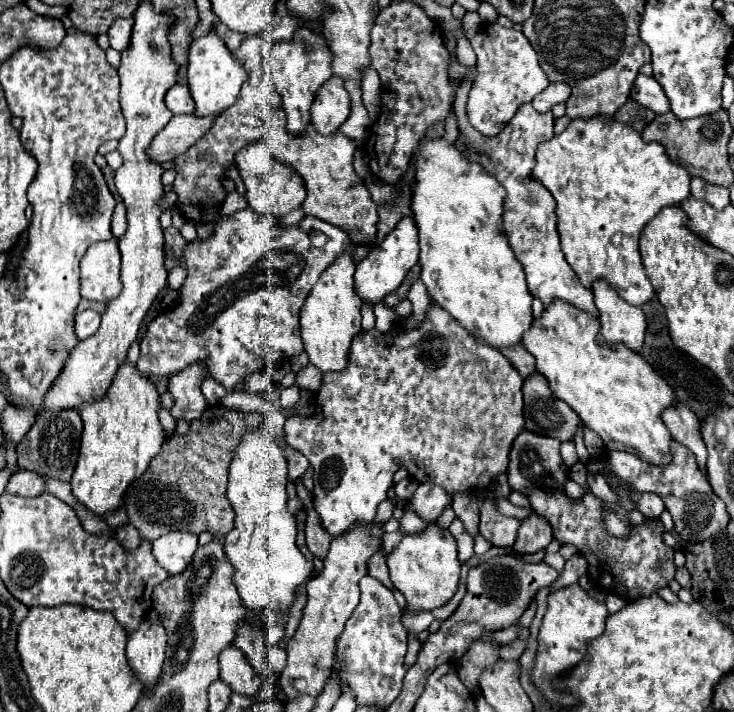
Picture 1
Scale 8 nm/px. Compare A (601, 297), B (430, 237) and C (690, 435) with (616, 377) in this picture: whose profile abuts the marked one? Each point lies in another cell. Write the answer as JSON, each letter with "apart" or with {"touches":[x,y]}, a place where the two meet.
{"A":{"touches":[608,343]},"B":{"touches":[527,330]},"C":{"touches":[663,422]}}

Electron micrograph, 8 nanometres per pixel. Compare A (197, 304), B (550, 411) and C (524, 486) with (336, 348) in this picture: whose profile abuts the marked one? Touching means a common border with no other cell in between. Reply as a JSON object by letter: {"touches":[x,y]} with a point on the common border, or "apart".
{"A":{"touches":[309,294]},"B":"apart","C":"apart"}

